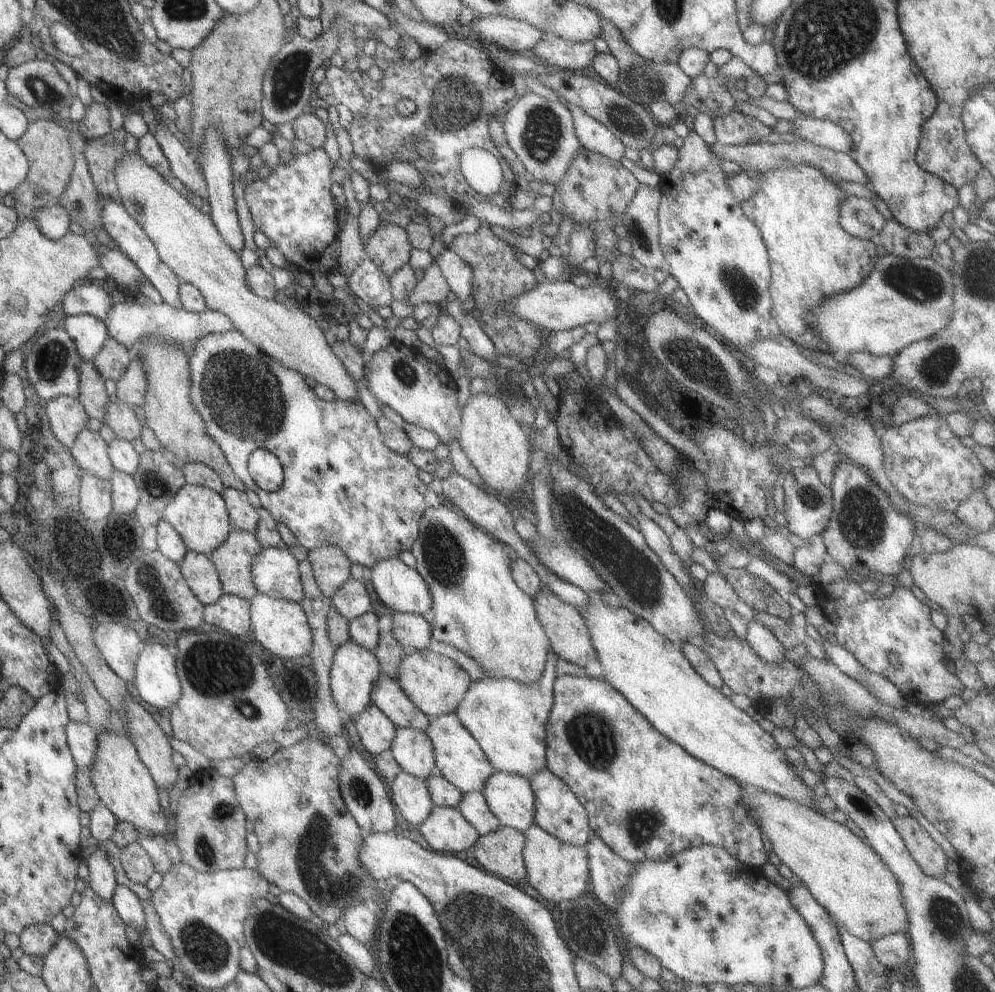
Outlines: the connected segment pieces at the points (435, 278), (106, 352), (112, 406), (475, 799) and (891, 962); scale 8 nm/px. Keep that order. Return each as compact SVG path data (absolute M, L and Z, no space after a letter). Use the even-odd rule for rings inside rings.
M432 264L425 271L424 278L420 282L416 282L416 286L408 294L408 298L404 298L402 301L407 302L413 308L421 303L442 305L450 290L448 282L440 274L440 268L436 264Z
M108 338L102 350L94 356L93 366L104 380L118 381L132 362L132 350Z
M119 402L106 404L104 424L112 429L116 438L130 442L139 439L145 427L141 424L132 406Z
M481 791L464 794L459 804L459 810L480 835L494 832L494 830L498 830L501 827L500 820L493 816L488 809L486 798L484 798L484 794Z
M906 933L886 934L869 943L876 960L888 968L894 969L894 966L901 966L903 969L904 962L909 963L912 959L911 943Z

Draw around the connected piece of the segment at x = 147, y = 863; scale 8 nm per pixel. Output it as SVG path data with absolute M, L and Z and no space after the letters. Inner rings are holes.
M137 841L120 849L120 854L116 857L120 858L124 872L132 882L148 885L150 876L155 869L148 854L144 852L144 848Z

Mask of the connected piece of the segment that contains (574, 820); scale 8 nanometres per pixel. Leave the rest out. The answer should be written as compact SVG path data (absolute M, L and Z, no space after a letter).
M547 768L538 770L536 774L530 776L529 780L530 786L534 790L534 802L536 802L536 806L534 806L534 823L542 828L544 832L548 832L550 836L564 842L564 844L584 847L592 833L588 814L580 800L574 795L574 792L560 778L553 776L552 772L549 772Z

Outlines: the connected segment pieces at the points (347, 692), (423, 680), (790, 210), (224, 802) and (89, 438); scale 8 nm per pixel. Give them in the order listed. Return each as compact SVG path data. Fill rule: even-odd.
M348 640L348 642L336 649L329 673L329 682L332 699L346 719L356 717L360 712L364 711L364 708L371 704L372 698L370 694L377 678L380 676L380 664L377 657L368 648Z
M428 647L407 650L400 662L397 682L412 704L430 718L456 712L456 706L464 700L464 694L472 684L468 674L454 660L434 653Z
M808 164L778 166L762 172L742 168L742 174L748 174L752 180L758 182L758 188L752 194L752 198L742 200L740 208L744 216L756 224L766 248L771 270L768 294L772 298L773 326L798 346L826 351L824 344L812 332L812 328L808 328L806 316L814 306L820 306L826 300L826 296L834 296L864 282L864 278L872 272L879 258L877 242L852 236L840 226L840 200L848 194L840 190L838 180L830 174L824 174L822 170Z
M210 769L193 773L189 786L178 800L175 820L174 839L182 855L182 863L203 872L244 867L244 859L249 852L245 816L236 802L232 777L218 776Z
M85 429L80 432L74 444L69 447L73 460L86 473L98 476L103 480L109 480L115 469L110 464L108 457L108 444L99 432Z

